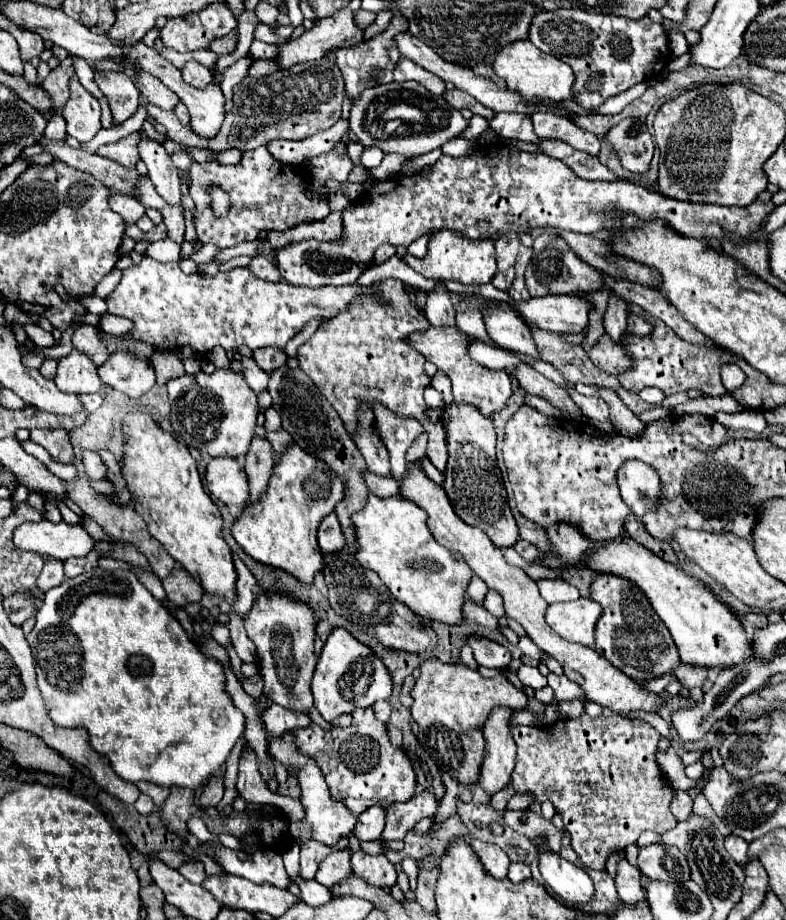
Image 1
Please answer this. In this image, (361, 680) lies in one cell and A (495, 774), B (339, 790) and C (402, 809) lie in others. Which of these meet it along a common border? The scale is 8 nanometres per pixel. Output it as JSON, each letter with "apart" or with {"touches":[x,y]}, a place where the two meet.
{"A":"apart","B":{"touches":[360,707]},"C":"apart"}

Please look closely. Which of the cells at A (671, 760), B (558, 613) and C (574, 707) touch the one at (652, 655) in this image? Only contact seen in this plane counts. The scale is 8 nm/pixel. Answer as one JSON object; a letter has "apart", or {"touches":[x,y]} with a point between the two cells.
{"A":"apart","B":{"touches":[598,619]},"C":"apart"}

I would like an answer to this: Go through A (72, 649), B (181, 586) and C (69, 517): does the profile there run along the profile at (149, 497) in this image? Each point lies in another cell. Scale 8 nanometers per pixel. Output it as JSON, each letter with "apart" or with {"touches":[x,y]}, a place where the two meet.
{"A":"apart","B":{"touches":[193,577]},"C":"apart"}

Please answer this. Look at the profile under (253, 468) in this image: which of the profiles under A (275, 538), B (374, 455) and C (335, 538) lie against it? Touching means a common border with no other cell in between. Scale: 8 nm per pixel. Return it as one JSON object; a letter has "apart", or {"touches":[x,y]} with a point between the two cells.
{"A":{"touches":[267,484]},"B":"apart","C":"apart"}

